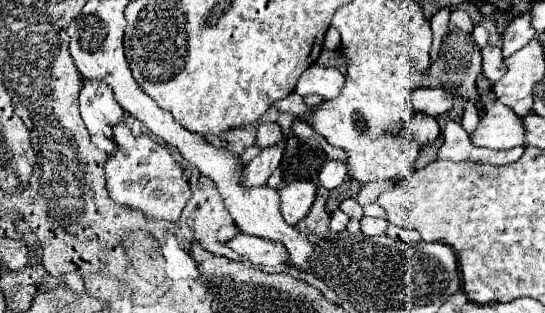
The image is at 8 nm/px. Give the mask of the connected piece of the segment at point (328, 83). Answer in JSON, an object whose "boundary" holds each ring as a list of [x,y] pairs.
{"boundary":[[[312,65],[308,67],[308,71],[304,71],[304,75],[300,75],[296,93],[302,97],[318,93],[324,99],[334,99],[342,91],[342,87],[344,87],[344,75],[338,69]]]}

